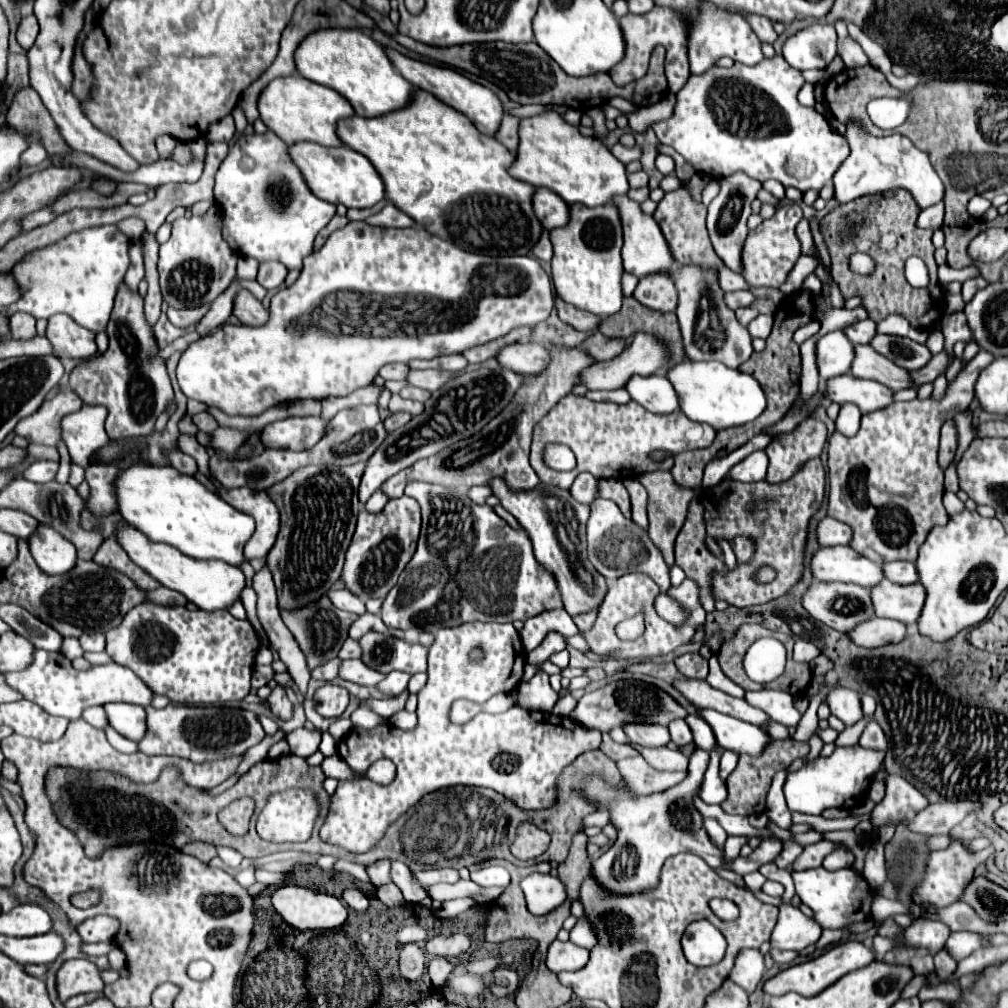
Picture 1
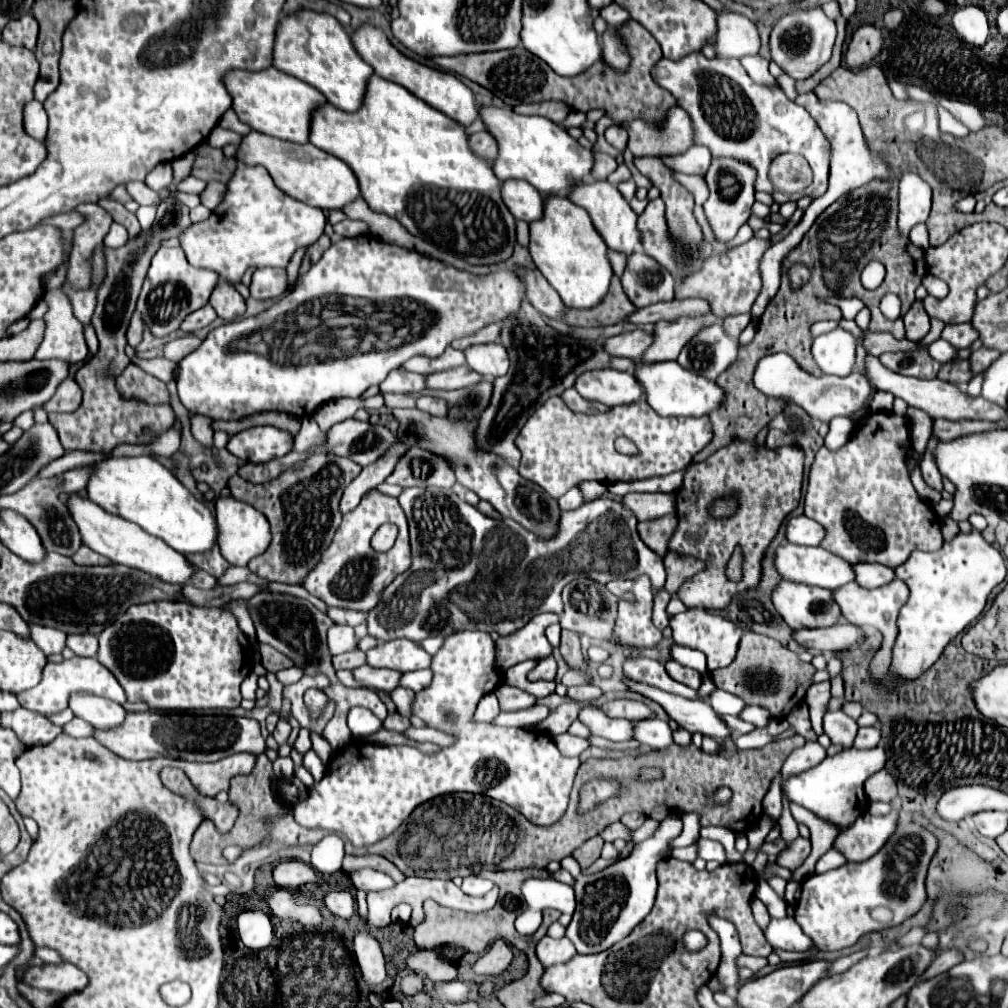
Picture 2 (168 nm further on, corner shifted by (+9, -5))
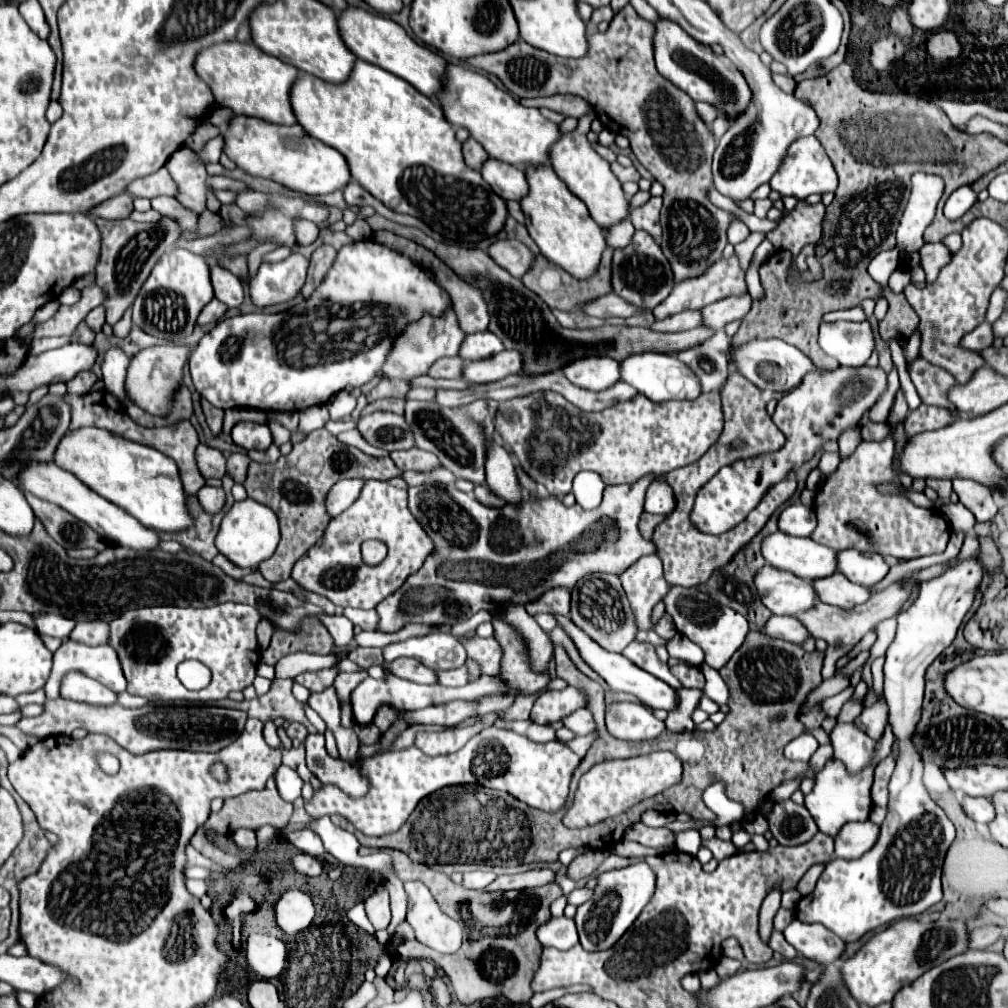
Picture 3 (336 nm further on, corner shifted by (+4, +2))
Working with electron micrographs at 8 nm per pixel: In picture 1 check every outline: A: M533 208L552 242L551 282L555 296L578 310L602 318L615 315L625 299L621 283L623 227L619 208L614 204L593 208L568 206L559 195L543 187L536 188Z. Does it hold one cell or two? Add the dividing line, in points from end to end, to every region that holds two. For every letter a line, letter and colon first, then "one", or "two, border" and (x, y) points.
A: two, border (570, 206), (569, 221), (564, 226), (548, 231)

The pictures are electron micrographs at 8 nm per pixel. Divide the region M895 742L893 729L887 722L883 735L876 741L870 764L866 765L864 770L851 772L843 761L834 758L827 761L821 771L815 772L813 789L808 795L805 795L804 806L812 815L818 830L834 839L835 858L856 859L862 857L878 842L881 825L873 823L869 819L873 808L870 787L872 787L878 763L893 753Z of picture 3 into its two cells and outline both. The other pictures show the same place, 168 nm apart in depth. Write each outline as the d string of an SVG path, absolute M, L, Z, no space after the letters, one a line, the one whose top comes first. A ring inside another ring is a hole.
M887 722L883 735L876 741L870 764L866 765L864 770L851 772L846 768L846 764L843 764L843 761L834 758L827 761L821 771L815 772L813 789L808 795L805 795L804 806L812 815L819 831L833 838L845 823L866 821L869 818L873 808L870 787L873 784L874 772L878 763L893 753L895 742L893 729Z
M866 821L845 823L834 839L834 857L856 859L870 851L878 842L881 825Z

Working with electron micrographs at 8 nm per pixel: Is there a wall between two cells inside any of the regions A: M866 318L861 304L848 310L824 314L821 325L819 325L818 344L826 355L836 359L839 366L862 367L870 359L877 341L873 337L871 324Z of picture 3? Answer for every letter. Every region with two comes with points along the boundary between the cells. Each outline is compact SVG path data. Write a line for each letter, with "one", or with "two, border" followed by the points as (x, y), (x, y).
A: two, border (865, 320), (839, 319), (822, 321)

